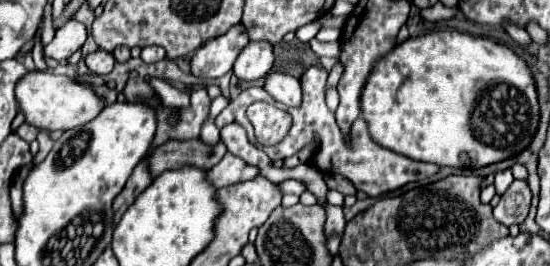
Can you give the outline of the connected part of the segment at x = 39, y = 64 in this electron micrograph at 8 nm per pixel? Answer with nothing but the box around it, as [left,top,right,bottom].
[32,18,47,71]

